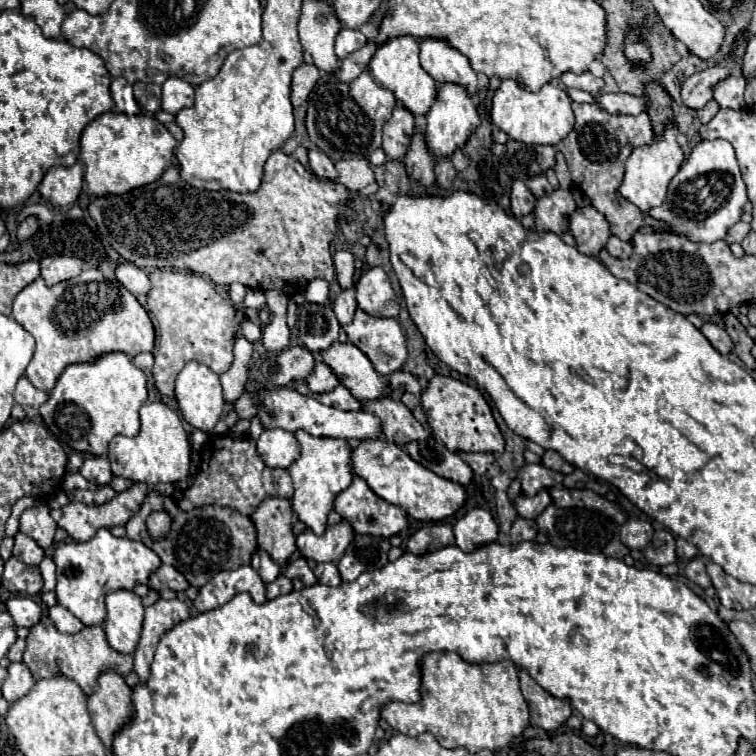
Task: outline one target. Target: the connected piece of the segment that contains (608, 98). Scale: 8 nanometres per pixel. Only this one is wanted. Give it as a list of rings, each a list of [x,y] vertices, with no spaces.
[[[601,94],[597,104],[611,114],[641,114],[647,110],[647,96],[629,96],[629,94]]]

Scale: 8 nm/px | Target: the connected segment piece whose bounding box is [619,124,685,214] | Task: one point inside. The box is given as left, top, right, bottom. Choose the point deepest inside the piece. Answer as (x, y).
(650, 168)

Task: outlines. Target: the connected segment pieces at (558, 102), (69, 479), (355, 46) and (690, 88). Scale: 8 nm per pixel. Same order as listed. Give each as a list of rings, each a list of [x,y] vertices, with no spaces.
[[[503,80],[501,86],[497,88],[493,96],[491,120],[513,140],[519,140],[525,144],[551,144],[551,146],[561,142],[573,130],[573,124],[575,124],[571,98],[559,84],[549,82],[539,92],[529,92],[521,88],[515,80]]]
[[[67,472],[67,474],[63,476],[61,490],[69,492],[69,490],[75,490],[75,488],[89,488],[89,482],[87,482],[79,472]]]
[[[343,28],[339,34],[337,34],[337,42],[335,42],[335,54],[337,58],[345,58],[349,56],[351,52],[363,48],[367,44],[367,38],[359,32],[359,30],[351,30],[351,28]]]
[[[727,56],[717,66],[689,76],[683,82],[683,86],[681,86],[681,100],[683,100],[683,104],[687,108],[701,110],[713,98],[711,96],[711,86],[715,82],[727,78],[731,72],[737,72],[737,66],[731,62],[731,56]]]

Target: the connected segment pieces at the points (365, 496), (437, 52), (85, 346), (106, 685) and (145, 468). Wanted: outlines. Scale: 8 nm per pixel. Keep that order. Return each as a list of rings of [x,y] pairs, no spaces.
[[[353,476],[353,482],[349,484],[349,488],[345,488],[343,492],[337,494],[335,498],[335,512],[345,518],[347,522],[351,522],[351,526],[355,528],[355,532],[359,534],[369,534],[369,536],[379,536],[379,538],[389,538],[399,534],[405,526],[407,526],[407,512],[395,504],[389,504],[387,500],[379,498],[363,478]]]
[[[423,38],[421,40],[421,66],[433,76],[435,82],[455,82],[467,88],[469,94],[475,94],[477,76],[459,50],[449,46],[441,38]]]
[[[97,268],[83,270],[77,278],[47,286],[43,278],[33,280],[13,300],[13,318],[33,334],[37,346],[25,370],[35,388],[51,392],[65,366],[87,362],[117,350],[129,356],[151,352],[155,330],[137,298],[117,280],[107,280]]]
[[[107,670],[103,672],[99,678],[97,678],[97,690],[87,698],[89,702],[89,714],[91,714],[91,720],[93,720],[93,726],[101,738],[101,742],[111,750],[111,742],[113,742],[113,736],[115,732],[127,724],[131,720],[131,688],[125,684],[125,678],[113,670]]]
[[[145,402],[141,406],[141,432],[135,438],[115,436],[109,442],[107,458],[115,476],[133,482],[145,482],[149,486],[161,482],[185,482],[189,476],[191,446],[175,410],[165,406],[163,402]]]

